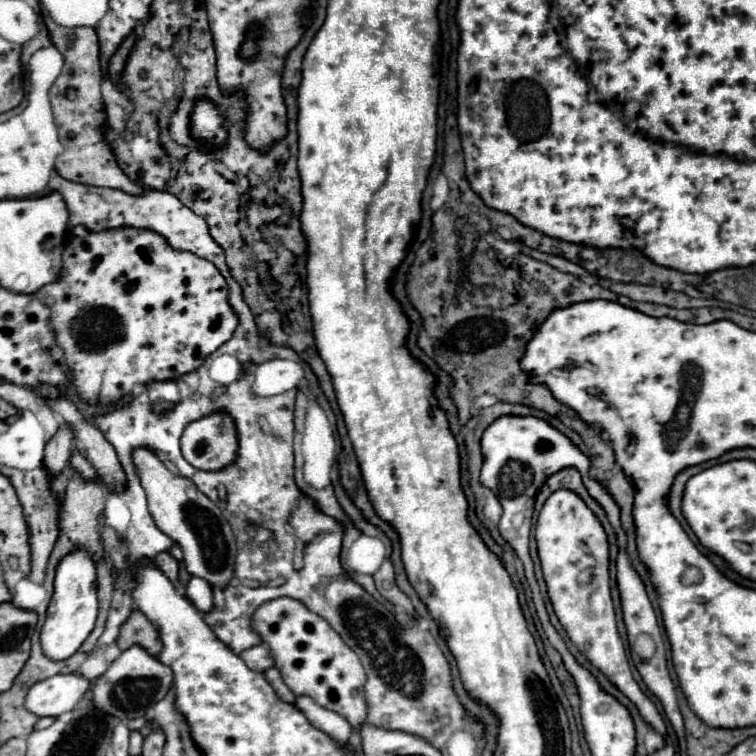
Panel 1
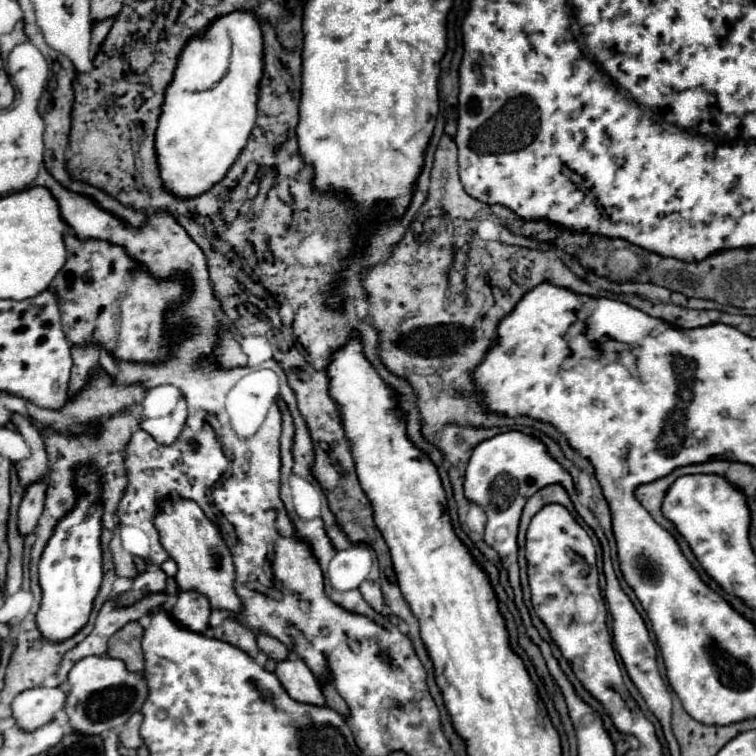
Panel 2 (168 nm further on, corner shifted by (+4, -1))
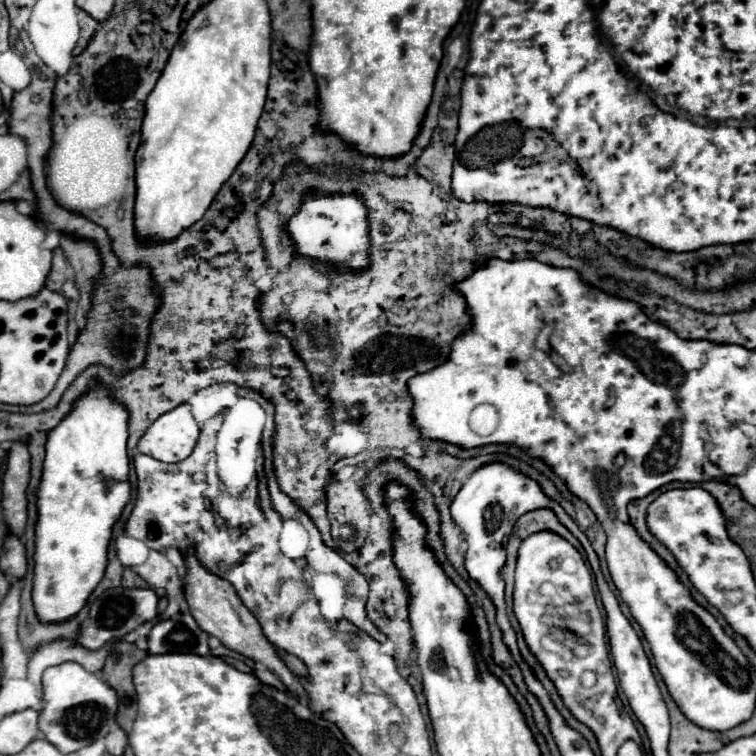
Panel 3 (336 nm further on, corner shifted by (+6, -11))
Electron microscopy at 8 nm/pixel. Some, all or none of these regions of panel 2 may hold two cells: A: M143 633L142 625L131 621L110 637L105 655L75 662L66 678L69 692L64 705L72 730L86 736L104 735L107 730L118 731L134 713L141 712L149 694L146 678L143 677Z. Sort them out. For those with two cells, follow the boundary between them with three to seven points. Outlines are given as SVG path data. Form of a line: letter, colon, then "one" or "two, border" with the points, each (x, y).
A: two, border (105, 653), (119, 658), (129, 670), (142, 672)

